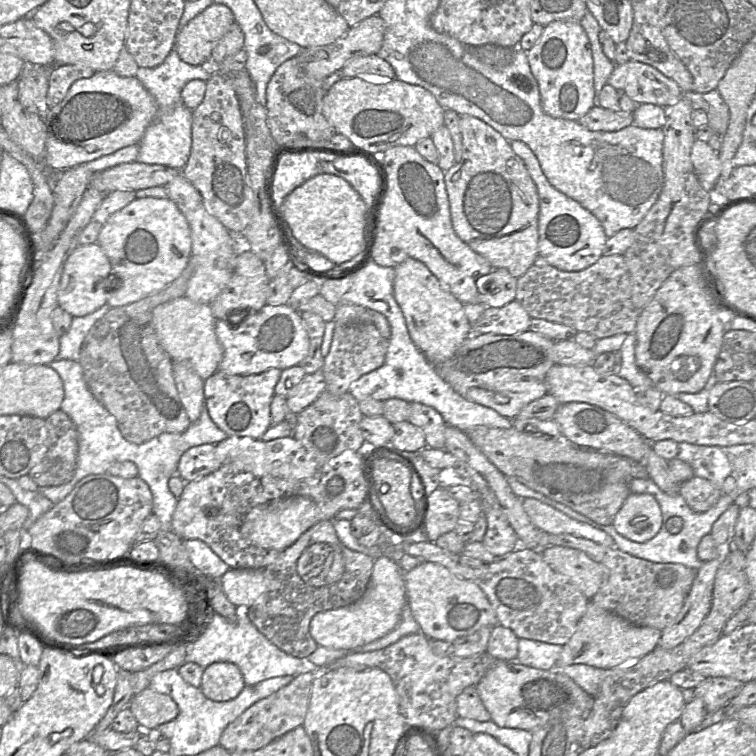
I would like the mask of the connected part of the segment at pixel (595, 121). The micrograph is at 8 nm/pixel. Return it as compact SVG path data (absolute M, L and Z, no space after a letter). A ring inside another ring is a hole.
M597 103L578 121L590 131L618 131L633 123L633 112L614 112Z

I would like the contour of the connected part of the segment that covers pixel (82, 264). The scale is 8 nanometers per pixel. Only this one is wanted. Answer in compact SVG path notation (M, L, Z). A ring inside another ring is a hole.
M98 243L76 244L64 261L60 283L57 291L58 306L73 317L90 314L107 303L106 282L117 283L110 261Z

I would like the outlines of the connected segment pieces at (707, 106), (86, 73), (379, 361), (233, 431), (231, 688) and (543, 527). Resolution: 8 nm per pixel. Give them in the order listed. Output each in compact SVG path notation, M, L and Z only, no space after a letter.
M715 89L704 94L693 92L684 94L688 95L692 109L702 108L706 112L708 116L707 125L722 137L729 123L729 108L719 92Z
M85 64L54 65L49 69L49 88L47 103L49 108L58 105L68 93L71 85L84 78L92 77L96 72Z
M371 323L336 325L329 352L324 357L321 369L326 381L326 391L335 396L348 391L352 382L383 365L387 347L388 339L382 337Z
M270 368L259 374L229 375L220 370L204 380L205 406L211 420L228 436L260 439L271 426L270 404L282 369Z
M215 662L204 668L200 683L203 695L214 702L236 698L246 686L240 669L230 662Z
M522 499L522 505L532 523L541 531L551 534L571 534L604 546L615 546L613 538L603 530L575 520L537 499Z

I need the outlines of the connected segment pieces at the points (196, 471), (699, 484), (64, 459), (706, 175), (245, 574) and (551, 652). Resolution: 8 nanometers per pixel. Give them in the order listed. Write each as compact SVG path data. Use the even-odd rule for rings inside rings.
M201 444L186 450L178 463L177 474L185 481L198 480L221 466L215 444Z
M694 476L682 483L679 488L680 495L689 507L695 512L705 512L714 506L723 492L709 480Z
M61 409L44 419L49 433L49 448L28 476L39 486L59 486L69 482L75 472L78 433L71 418Z
M694 139L690 157L701 186L707 192L712 191L721 172L718 152L707 142Z
M230 568L219 584L227 599L236 607L249 608L266 592L263 569Z
M519 638L516 661L528 667L550 670L555 667L562 648L558 644Z

